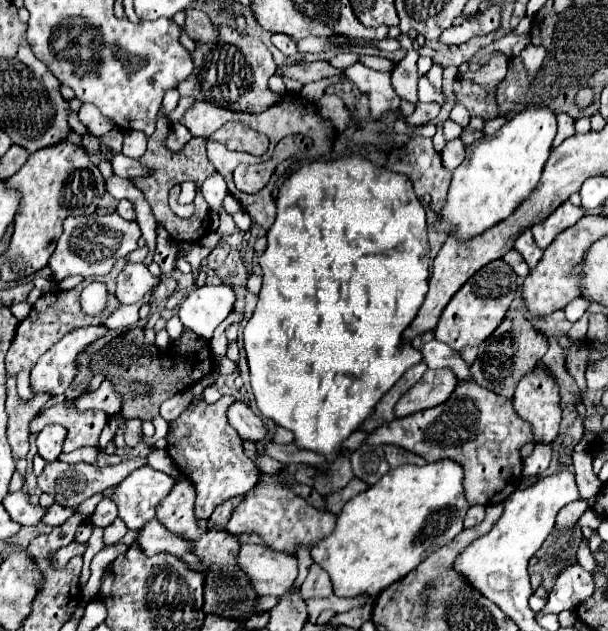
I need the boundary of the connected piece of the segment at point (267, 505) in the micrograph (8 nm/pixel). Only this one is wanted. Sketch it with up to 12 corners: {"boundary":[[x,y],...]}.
{"boundary":[[260,476],[226,530],[292,556],[336,528],[292,490]]}

